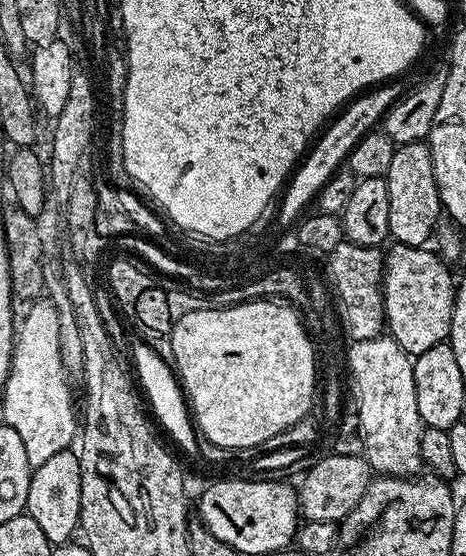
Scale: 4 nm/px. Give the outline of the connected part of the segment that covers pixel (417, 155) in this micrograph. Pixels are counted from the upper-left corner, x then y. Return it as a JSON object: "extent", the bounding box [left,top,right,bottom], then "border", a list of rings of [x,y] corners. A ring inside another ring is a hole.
{"extent":[383,142,443,247],"border":[[[428,142],[409,143],[398,146],[395,157],[391,157],[391,169],[383,177],[387,185],[387,198],[390,207],[389,234],[393,243],[402,243],[408,247],[423,247],[438,230],[437,222],[443,219],[441,194],[435,185],[435,169],[431,165],[431,153]]]}

